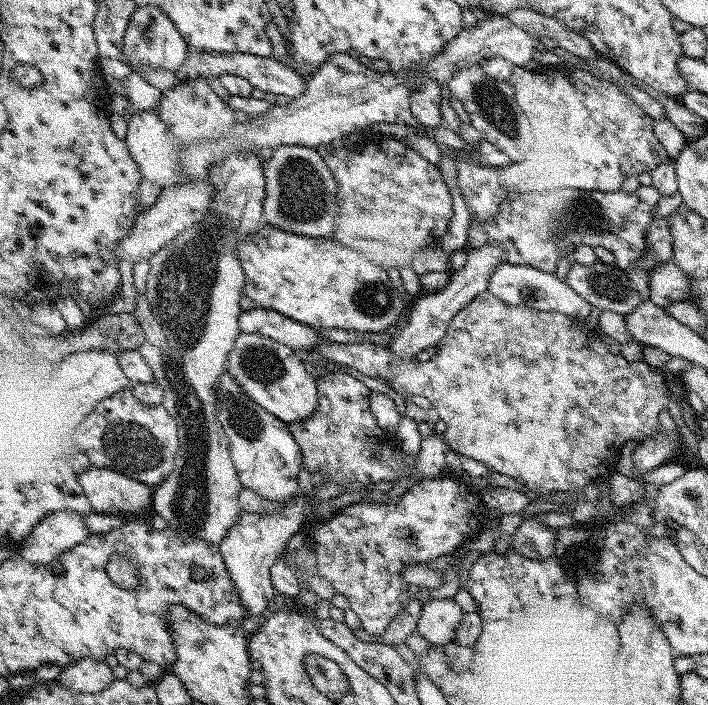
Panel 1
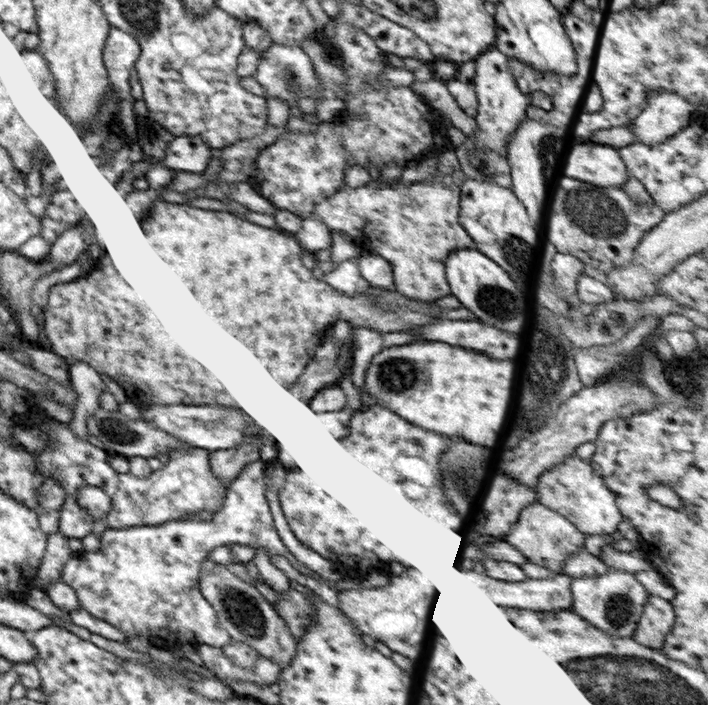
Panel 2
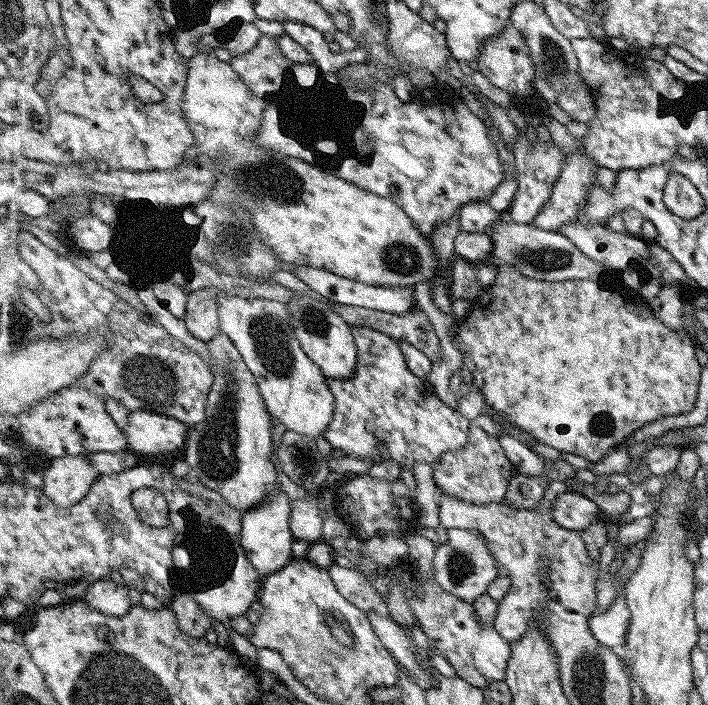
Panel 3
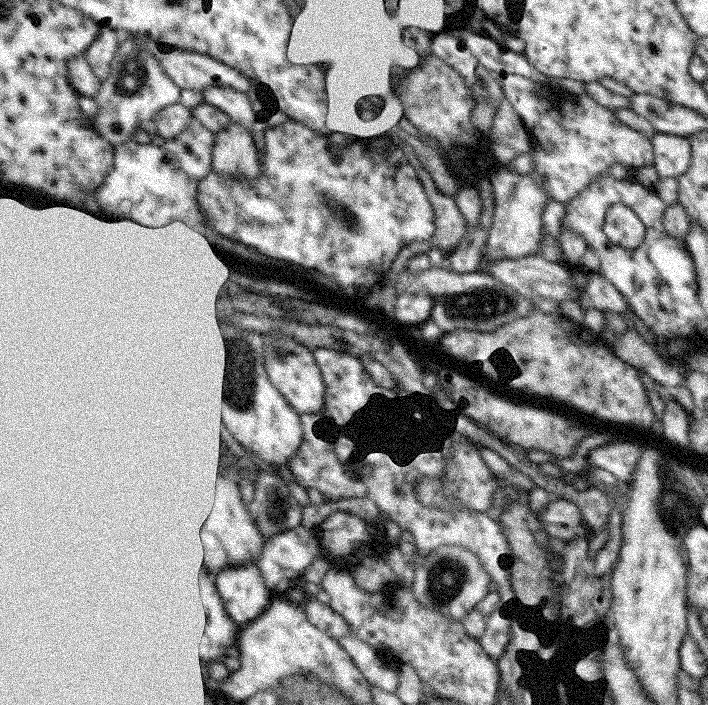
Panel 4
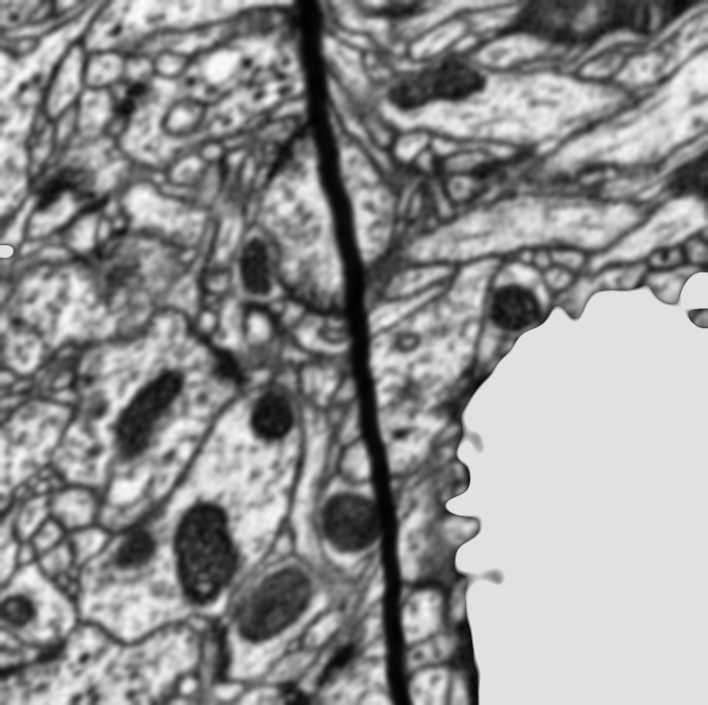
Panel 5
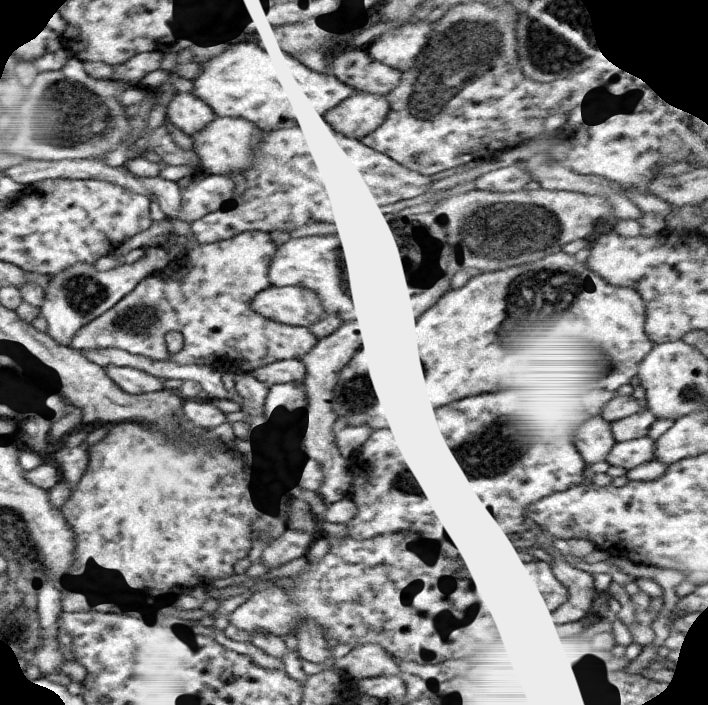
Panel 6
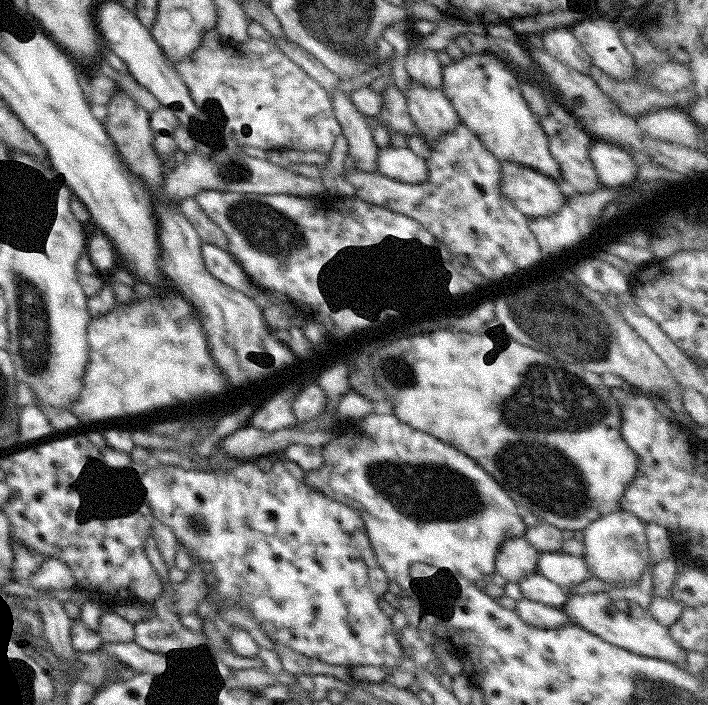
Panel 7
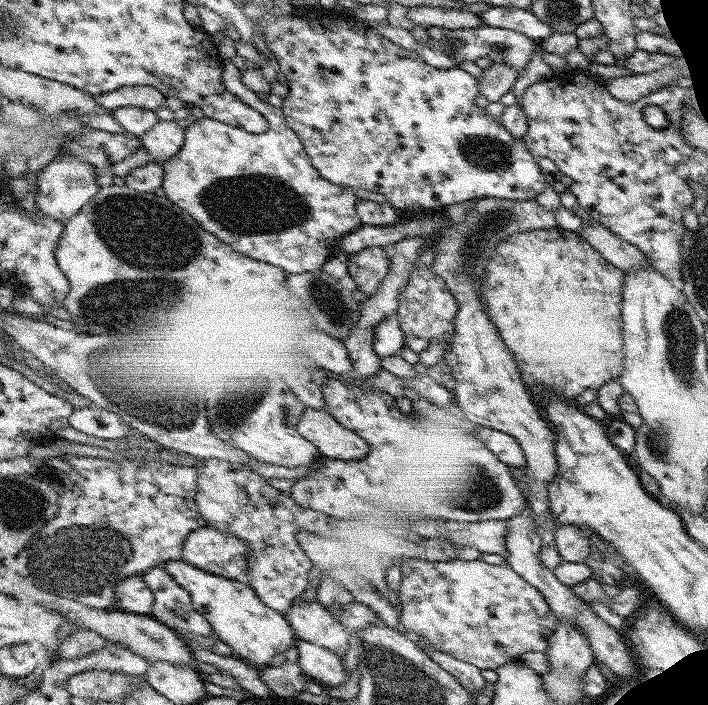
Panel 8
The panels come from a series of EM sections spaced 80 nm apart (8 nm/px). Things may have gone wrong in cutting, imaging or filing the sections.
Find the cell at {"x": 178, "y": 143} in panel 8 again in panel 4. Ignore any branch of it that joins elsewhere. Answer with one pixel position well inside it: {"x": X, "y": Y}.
{"x": 235, "y": 152}

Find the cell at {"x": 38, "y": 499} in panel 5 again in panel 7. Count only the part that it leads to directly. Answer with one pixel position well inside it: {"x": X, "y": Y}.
{"x": 535, "y": 588}

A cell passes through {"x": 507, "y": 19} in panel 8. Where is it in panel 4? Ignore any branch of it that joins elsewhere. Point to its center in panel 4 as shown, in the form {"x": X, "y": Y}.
{"x": 667, "y": 118}

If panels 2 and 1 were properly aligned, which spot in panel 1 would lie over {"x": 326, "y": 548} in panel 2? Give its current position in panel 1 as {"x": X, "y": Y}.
{"x": 406, "y": 160}

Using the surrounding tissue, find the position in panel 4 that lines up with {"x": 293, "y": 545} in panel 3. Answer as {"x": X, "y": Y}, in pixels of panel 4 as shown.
{"x": 273, "y": 588}

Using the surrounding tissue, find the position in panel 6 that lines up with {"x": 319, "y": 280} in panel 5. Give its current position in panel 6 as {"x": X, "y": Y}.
{"x": 230, "y": 471}

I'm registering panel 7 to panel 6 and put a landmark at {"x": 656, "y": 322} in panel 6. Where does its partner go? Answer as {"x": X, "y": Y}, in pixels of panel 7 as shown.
{"x": 634, "y": 498}

